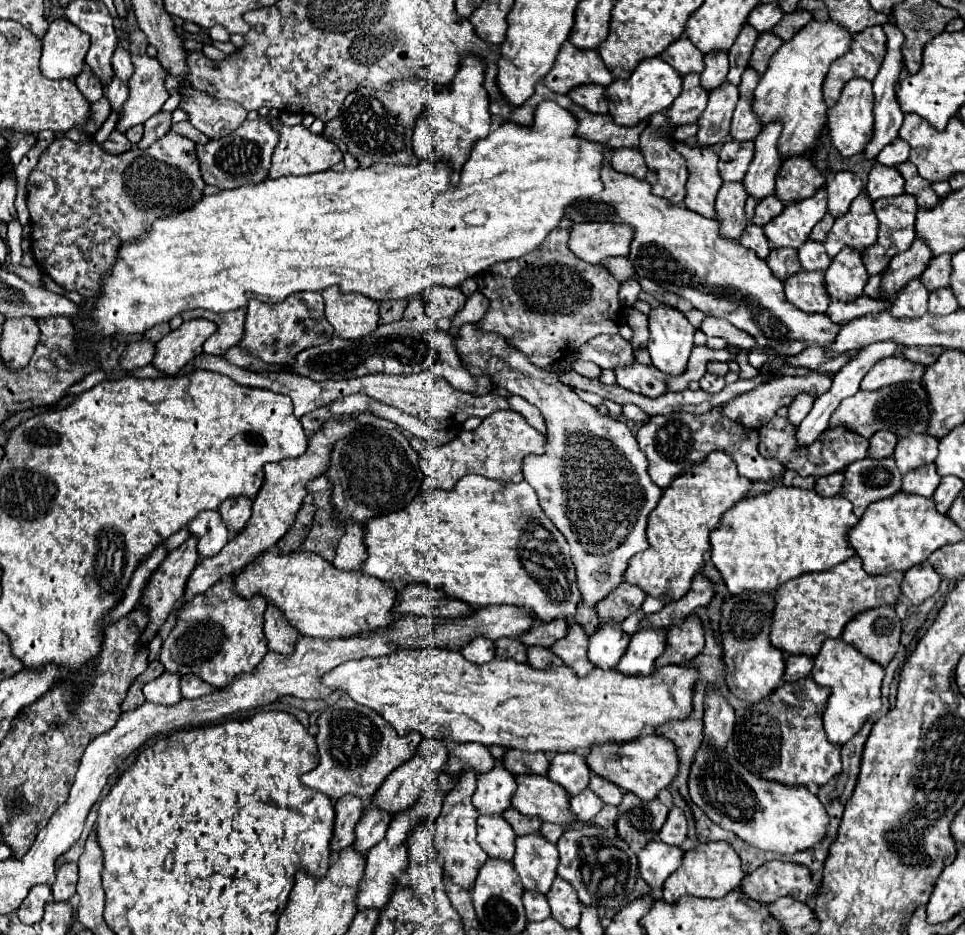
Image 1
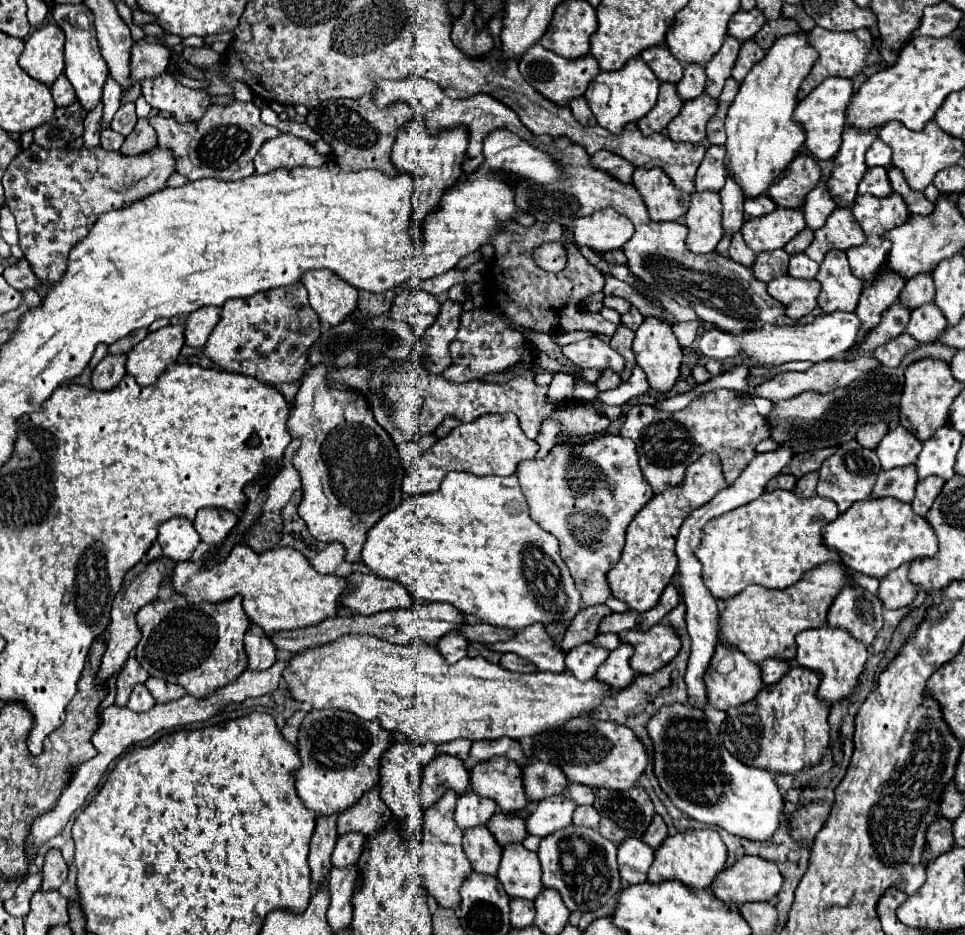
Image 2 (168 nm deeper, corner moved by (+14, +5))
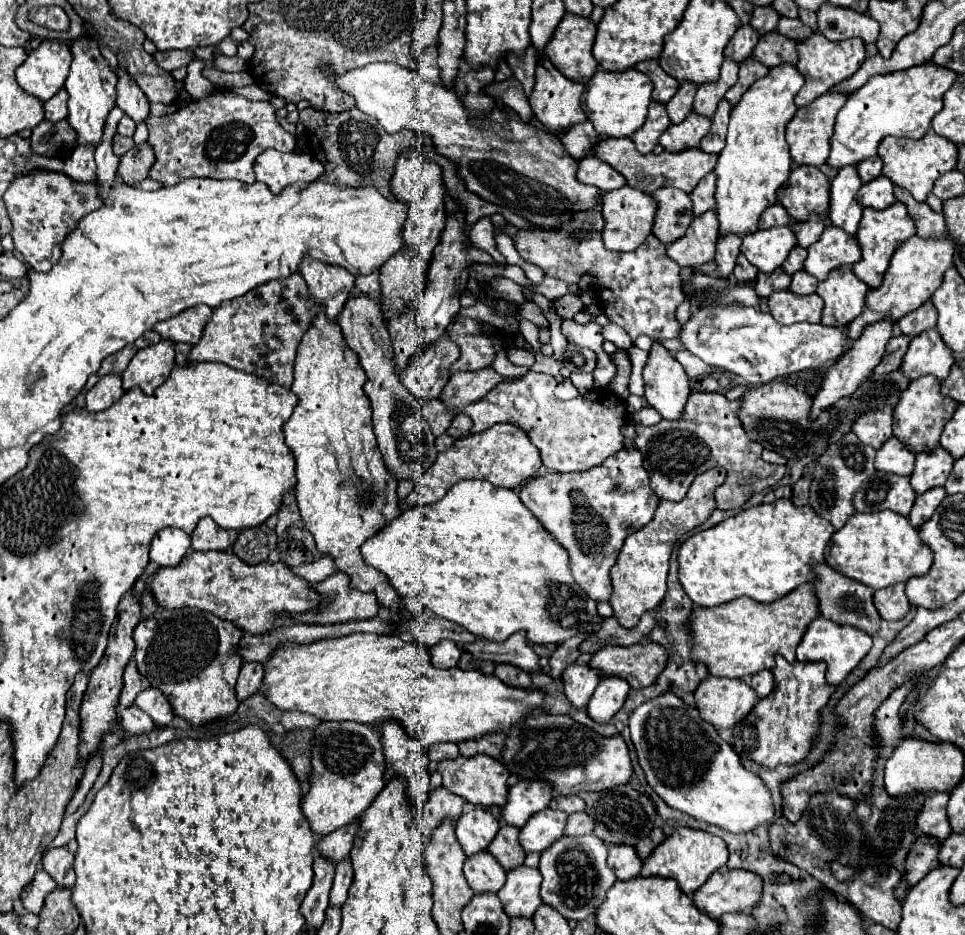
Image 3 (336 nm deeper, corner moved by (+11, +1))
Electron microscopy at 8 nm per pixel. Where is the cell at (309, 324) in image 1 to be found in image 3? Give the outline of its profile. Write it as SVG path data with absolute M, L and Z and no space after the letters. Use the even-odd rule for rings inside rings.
M300 272L288 276L288 280L272 280L236 300L220 304L220 308L214 308L204 328L204 336L188 354L188 362L222 362L290 388L294 380L296 348L314 316L316 302Z

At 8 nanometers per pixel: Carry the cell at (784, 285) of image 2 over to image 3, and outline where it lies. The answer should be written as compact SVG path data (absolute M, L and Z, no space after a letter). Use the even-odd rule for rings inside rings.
M790 290L774 292L768 298L768 310L780 324L796 324L796 322L812 322L818 324L822 316L822 298L818 294L796 296Z

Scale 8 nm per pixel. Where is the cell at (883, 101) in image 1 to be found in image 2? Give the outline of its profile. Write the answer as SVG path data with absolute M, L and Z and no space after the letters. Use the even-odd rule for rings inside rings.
M847 126L843 132L843 144L835 154L835 164L827 180L829 190L837 206L853 206L857 196L857 184L867 170L865 152L879 138L879 128L861 130Z

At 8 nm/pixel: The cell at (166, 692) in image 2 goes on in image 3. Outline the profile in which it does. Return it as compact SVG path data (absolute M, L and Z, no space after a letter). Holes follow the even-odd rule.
M148 688L148 690L140 692L134 700L134 706L144 710L154 720L156 726L168 726L174 720L174 714L170 712L168 700L156 688Z

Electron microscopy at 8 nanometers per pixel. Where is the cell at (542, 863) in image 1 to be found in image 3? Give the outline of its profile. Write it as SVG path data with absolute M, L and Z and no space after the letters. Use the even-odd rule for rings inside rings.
M520 866L510 870L506 884L498 892L498 898L504 906L504 912L510 918L532 918L536 908L542 904L540 900L540 870Z

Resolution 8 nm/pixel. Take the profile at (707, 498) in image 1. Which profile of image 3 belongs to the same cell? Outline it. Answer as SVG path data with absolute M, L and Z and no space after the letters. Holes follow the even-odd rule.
M712 468L692 482L688 494L680 502L662 502L652 518L650 524L628 536L624 542L618 562L612 566L610 580L612 580L612 596L610 596L610 606L612 606L612 616L620 622L624 628L634 628L640 620L640 616L648 610L654 610L660 600L664 598L666 592L666 576L668 576L668 562L670 554L676 546L676 542L706 522L706 518L712 514L716 508L714 502L714 490L724 484L726 472L724 468Z

